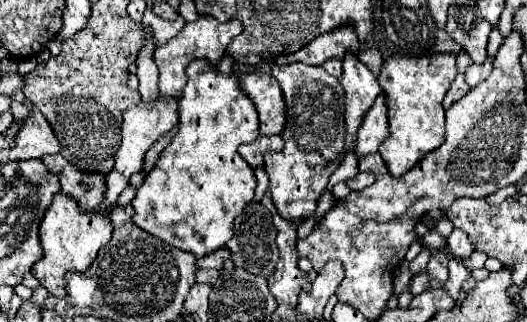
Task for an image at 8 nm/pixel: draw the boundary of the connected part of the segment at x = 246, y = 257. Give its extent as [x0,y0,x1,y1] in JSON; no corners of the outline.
[226,200,278,276]

